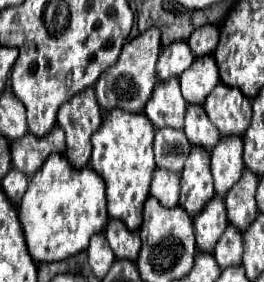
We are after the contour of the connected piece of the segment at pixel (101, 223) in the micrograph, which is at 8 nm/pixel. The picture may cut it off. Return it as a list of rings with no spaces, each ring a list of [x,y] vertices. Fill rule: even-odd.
[[[50,155],[30,179],[18,215],[24,227],[28,253],[36,263],[68,259],[84,251],[88,239],[108,223],[104,179],[88,165],[76,171],[64,155]]]

